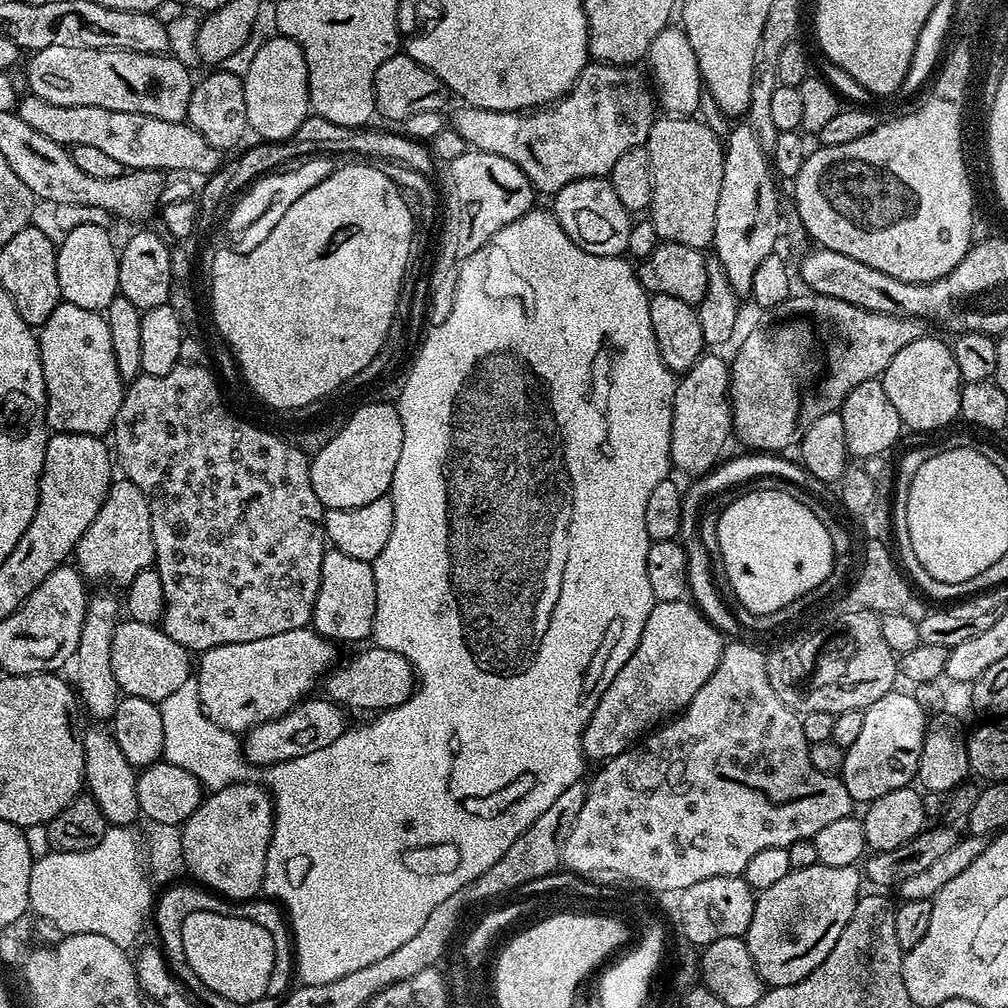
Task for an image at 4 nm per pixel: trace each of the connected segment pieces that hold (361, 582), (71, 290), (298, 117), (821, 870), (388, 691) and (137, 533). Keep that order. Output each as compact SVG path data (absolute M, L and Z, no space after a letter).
M335 550L325 551L322 558L322 576L318 596L312 610L311 627L316 633L333 642L340 640L368 640L372 634L378 590L374 582L374 570L367 560L350 558Z
M76 224L64 236L64 241L59 241L56 249L56 261L58 262L58 286L63 303L82 306L82 310L94 310L103 313L112 299L120 291L118 282L118 266L120 254L118 244L112 241L112 236L100 224Z
M272 34L267 37L264 45L258 50L254 62L242 77L244 82L244 93L246 94L246 118L249 129L257 132L259 139L264 142L288 140L303 122L310 115L308 102L308 67L306 58L298 46L290 38L279 34Z
M819 863L806 866L806 870L788 872L786 878L774 882L774 886L757 895L754 918L750 918L750 926L743 937L748 943L750 958L754 958L754 966L765 985L777 988L802 982L828 957L830 950L834 950L834 942L838 942L838 934L846 930L846 922L850 922L854 906L860 901L860 884L862 872L859 867L826 866Z
M369 646L365 652L358 653L349 664L342 664L333 667L332 671L328 673L326 679L323 681L322 689L324 688L323 695L331 700L332 703L347 706L349 709L351 709L350 707L372 708L371 710L383 710L385 708L397 709L402 702L406 702L412 697L412 693L418 683L410 661L394 650Z
M123 478L113 479L106 498L90 526L82 534L74 549L74 567L85 581L105 580L105 585L126 586L142 570L153 567L156 558L154 538L150 526L148 499L134 486L134 482Z

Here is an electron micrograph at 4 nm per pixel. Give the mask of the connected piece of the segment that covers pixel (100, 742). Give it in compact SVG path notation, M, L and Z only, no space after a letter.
M92 726L96 728L83 729L84 741L84 783L87 795L94 802L98 802L98 810L108 820L109 825L135 825L135 820L140 816L138 806L138 790L136 789L137 769L122 754L116 739L112 737L111 731L104 726Z

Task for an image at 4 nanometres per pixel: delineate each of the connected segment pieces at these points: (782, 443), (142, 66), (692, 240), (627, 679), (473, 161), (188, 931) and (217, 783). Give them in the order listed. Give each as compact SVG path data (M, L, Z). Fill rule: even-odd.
M793 294L789 296L786 302L782 302L778 306L767 309L763 313L764 316L760 320L757 328L752 328L748 332L748 337L740 344L740 349L736 352L736 357L730 360L730 383L728 385L728 394L732 406L732 430L735 439L740 439L745 444L745 449L755 450L760 454L780 454L799 441L804 429L808 428L815 422L818 417L827 412L834 412L844 403L846 394L854 386L858 386L867 380L874 380L883 377L886 366L890 366L890 362L894 358L894 354L898 354L898 350L902 350L902 346L910 346L910 342L918 342L926 335L925 321L919 316L891 316L890 314L878 314L877 312L867 312L864 308L854 306L850 302L842 302L838 298L830 298L829 296L817 296L815 294Z
M46 46L46 50L33 52L27 58L27 91L46 102L54 102L54 106L102 106L102 110L150 114L150 118L162 118L166 122L187 121L194 76L191 76L188 66L171 54L142 54L117 48Z
M664 114L653 119L650 126L650 134L648 135L648 143L646 145L650 154L650 170L652 171L652 207L650 209L650 219L657 237L664 242L678 242L682 246L694 246L695 248L704 250L711 245L714 238L714 218L718 214L718 190L722 190L722 174L724 173L724 146L721 137L716 137L717 133L704 123L703 119L693 118L692 116L674 116Z
M687 599L674 602L655 601L650 610L650 618L646 618L646 626L642 626L642 638L630 654L626 666L618 670L614 682L606 686L606 694L598 702L586 730L582 733L582 750L589 761L603 762L613 756L622 754L626 749L637 743L649 730L655 729L661 722L675 717L706 686L710 674L718 666L724 653L725 637L720 629L715 628L708 617Z
M469 150L458 158L454 158L454 162L447 164L443 170L445 171L444 192L442 188L442 224L444 220L444 229L440 232L440 249L436 252L432 273L428 272L426 276L426 282L428 278L428 320L429 325L432 326L446 322L446 318L450 318L450 310L454 310L454 294L458 286L460 263L466 258L470 258L470 254L474 254L474 250L478 250L486 242L490 242L490 238L494 238L494 234L498 234L498 230L502 230L502 226L510 226L510 222L522 218L534 208L532 183L528 181L526 174L522 174L522 170L518 170L518 166L514 166L514 162L510 162L510 158L502 158L498 154L489 152Z
M195 913L182 922L182 928L186 958L203 985L230 1002L252 1001L256 988L260 988L260 982L264 982L264 964L272 964L272 948L264 948L264 934L246 932L240 928L240 924L224 924L224 916L202 918Z
M190 678L170 694L170 698L159 701L162 714L163 759L174 766L182 766L186 774L194 774L205 789L215 790L231 784L243 784L254 772L253 765L244 759L244 749L239 735L222 730L202 710L198 698L198 682Z

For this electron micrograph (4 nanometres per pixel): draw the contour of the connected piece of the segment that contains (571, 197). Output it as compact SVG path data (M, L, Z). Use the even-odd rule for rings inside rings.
M591 176L575 180L555 192L553 200L556 201L550 208L556 221L582 250L599 256L618 256L627 253L634 220L624 209L622 202L618 202L618 194L614 194L611 179Z

